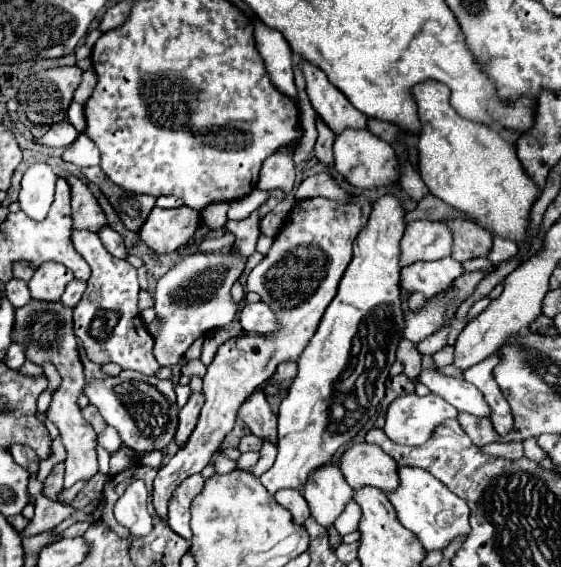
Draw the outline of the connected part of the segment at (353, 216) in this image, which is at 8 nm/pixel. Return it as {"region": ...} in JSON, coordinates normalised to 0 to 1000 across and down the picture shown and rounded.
{"region":[[[627,344],[620,358],[602,358],[581,347],[545,351],[524,362],[506,404],[492,414],[481,446],[446,478],[439,510],[463,520],[463,527],[492,552],[496,580],[478,591],[431,587],[421,598],[403,601],[367,647],[364,700],[367,711],[357,725],[349,757],[342,760],[332,785],[285,824],[275,845],[275,898],[296,915],[303,869],[339,838],[357,834],[378,799],[389,792],[403,764],[417,753],[421,725],[435,704],[463,683],[503,637],[528,637],[556,591],[567,580],[574,552],[599,520],[602,499],[627,457],[627,429],[638,407],[656,390],[663,354],[649,344]]]}

